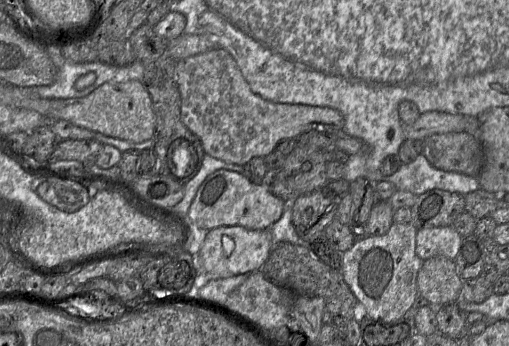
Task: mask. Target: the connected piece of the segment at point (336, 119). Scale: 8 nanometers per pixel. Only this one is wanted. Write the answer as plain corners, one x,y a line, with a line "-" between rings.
215,47
176,62
176,83
181,98
181,116
186,127
201,141
205,154
244,166
254,157
264,158
286,139
297,139
312,129
343,129
342,114
329,107
272,103
256,95
244,79
236,61
225,49

